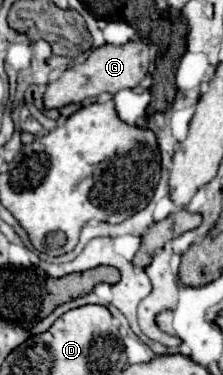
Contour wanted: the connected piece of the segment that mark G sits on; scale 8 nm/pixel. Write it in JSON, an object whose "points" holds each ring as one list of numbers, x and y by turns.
{"points":[[126,42,122,46,104,44,94,48,86,62,76,64,62,72,62,76,54,82,48,82,44,92,46,108,62,108,72,102,82,102,88,96,100,96,102,92,116,94,122,88,134,88,146,76,146,50,144,42]]}

